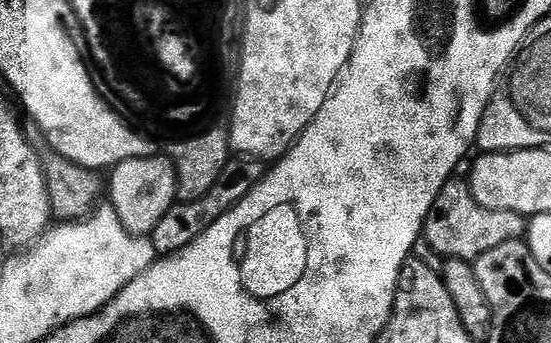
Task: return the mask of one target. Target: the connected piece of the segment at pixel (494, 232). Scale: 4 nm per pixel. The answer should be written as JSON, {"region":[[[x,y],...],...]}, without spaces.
{"region":[[[464,180],[447,182],[438,192],[438,200],[428,213],[422,231],[423,241],[428,241],[428,246],[438,253],[449,258],[467,258],[475,260],[481,258],[490,248],[498,248],[498,244],[519,242],[526,234],[525,215],[509,210],[495,210],[482,208],[478,200],[474,200],[472,188]]]}

